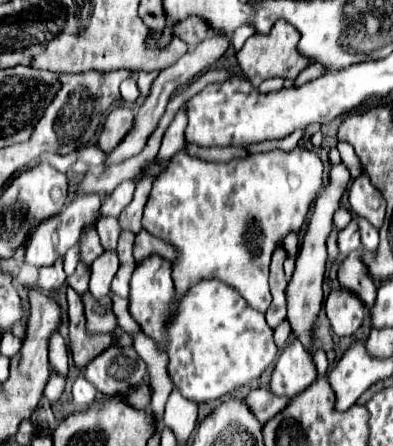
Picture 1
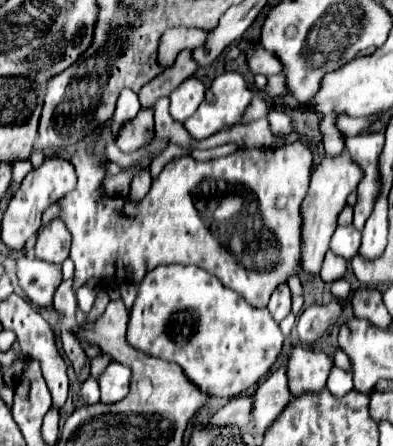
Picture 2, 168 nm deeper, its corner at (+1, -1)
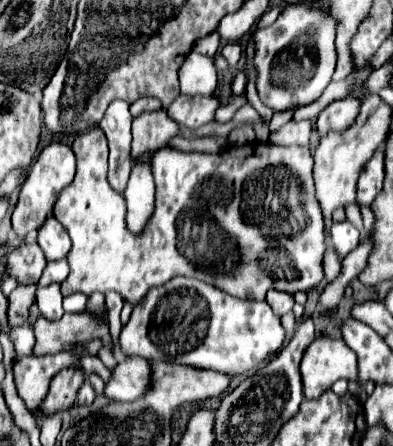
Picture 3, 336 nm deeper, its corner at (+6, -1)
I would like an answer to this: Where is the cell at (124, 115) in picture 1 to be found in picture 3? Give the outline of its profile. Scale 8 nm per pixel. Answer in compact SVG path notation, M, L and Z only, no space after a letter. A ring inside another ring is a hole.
M166 110L142 112L132 122L132 158L160 150L176 134L178 124L168 118Z

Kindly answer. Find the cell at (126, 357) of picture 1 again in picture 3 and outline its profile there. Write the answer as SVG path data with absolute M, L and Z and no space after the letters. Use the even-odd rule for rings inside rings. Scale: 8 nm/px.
M122 358L112 368L112 376L104 388L104 396L108 400L132 402L148 392L148 384L150 372L144 358Z

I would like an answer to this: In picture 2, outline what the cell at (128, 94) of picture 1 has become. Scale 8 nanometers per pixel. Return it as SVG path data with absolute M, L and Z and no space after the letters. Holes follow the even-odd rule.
M123 90L119 100L117 100L117 110L113 114L113 120L111 120L111 140L113 142L117 140L119 130L123 128L123 124L133 120L133 116L137 116L139 110L141 110L141 106L139 106L137 94L133 90Z

